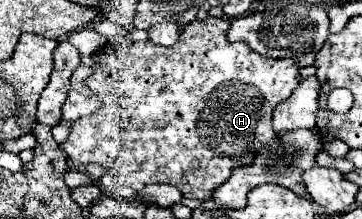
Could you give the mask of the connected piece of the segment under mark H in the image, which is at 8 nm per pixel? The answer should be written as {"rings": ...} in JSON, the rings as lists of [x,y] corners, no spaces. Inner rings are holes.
{"rings":[[[208,16],[202,22],[192,22],[180,34],[180,40],[174,46],[170,46],[170,48],[154,46],[150,42],[132,42],[130,44],[130,52],[126,52],[126,54],[122,54],[122,56],[118,56],[114,60],[108,60],[108,62],[102,62],[102,54],[96,52],[94,54],[94,72],[86,78],[86,84],[100,98],[102,108],[98,112],[90,114],[90,116],[84,116],[84,118],[76,120],[72,124],[70,136],[62,144],[62,148],[66,150],[70,160],[74,160],[76,164],[96,162],[96,164],[104,166],[104,170],[110,170],[120,184],[132,186],[138,192],[142,192],[144,186],[148,186],[148,184],[172,184],[187,198],[197,200],[210,199],[214,188],[218,188],[229,179],[232,168],[250,164],[254,160],[254,150],[252,148],[260,148],[262,144],[266,144],[266,142],[276,138],[276,134],[272,130],[272,110],[276,108],[276,104],[284,102],[294,92],[294,88],[300,84],[300,68],[298,68],[298,62],[294,58],[268,58],[268,56],[256,54],[248,44],[232,44],[232,42],[228,42],[226,32],[230,28],[230,22],[232,20],[228,20],[228,18],[212,18],[212,16]]]}

